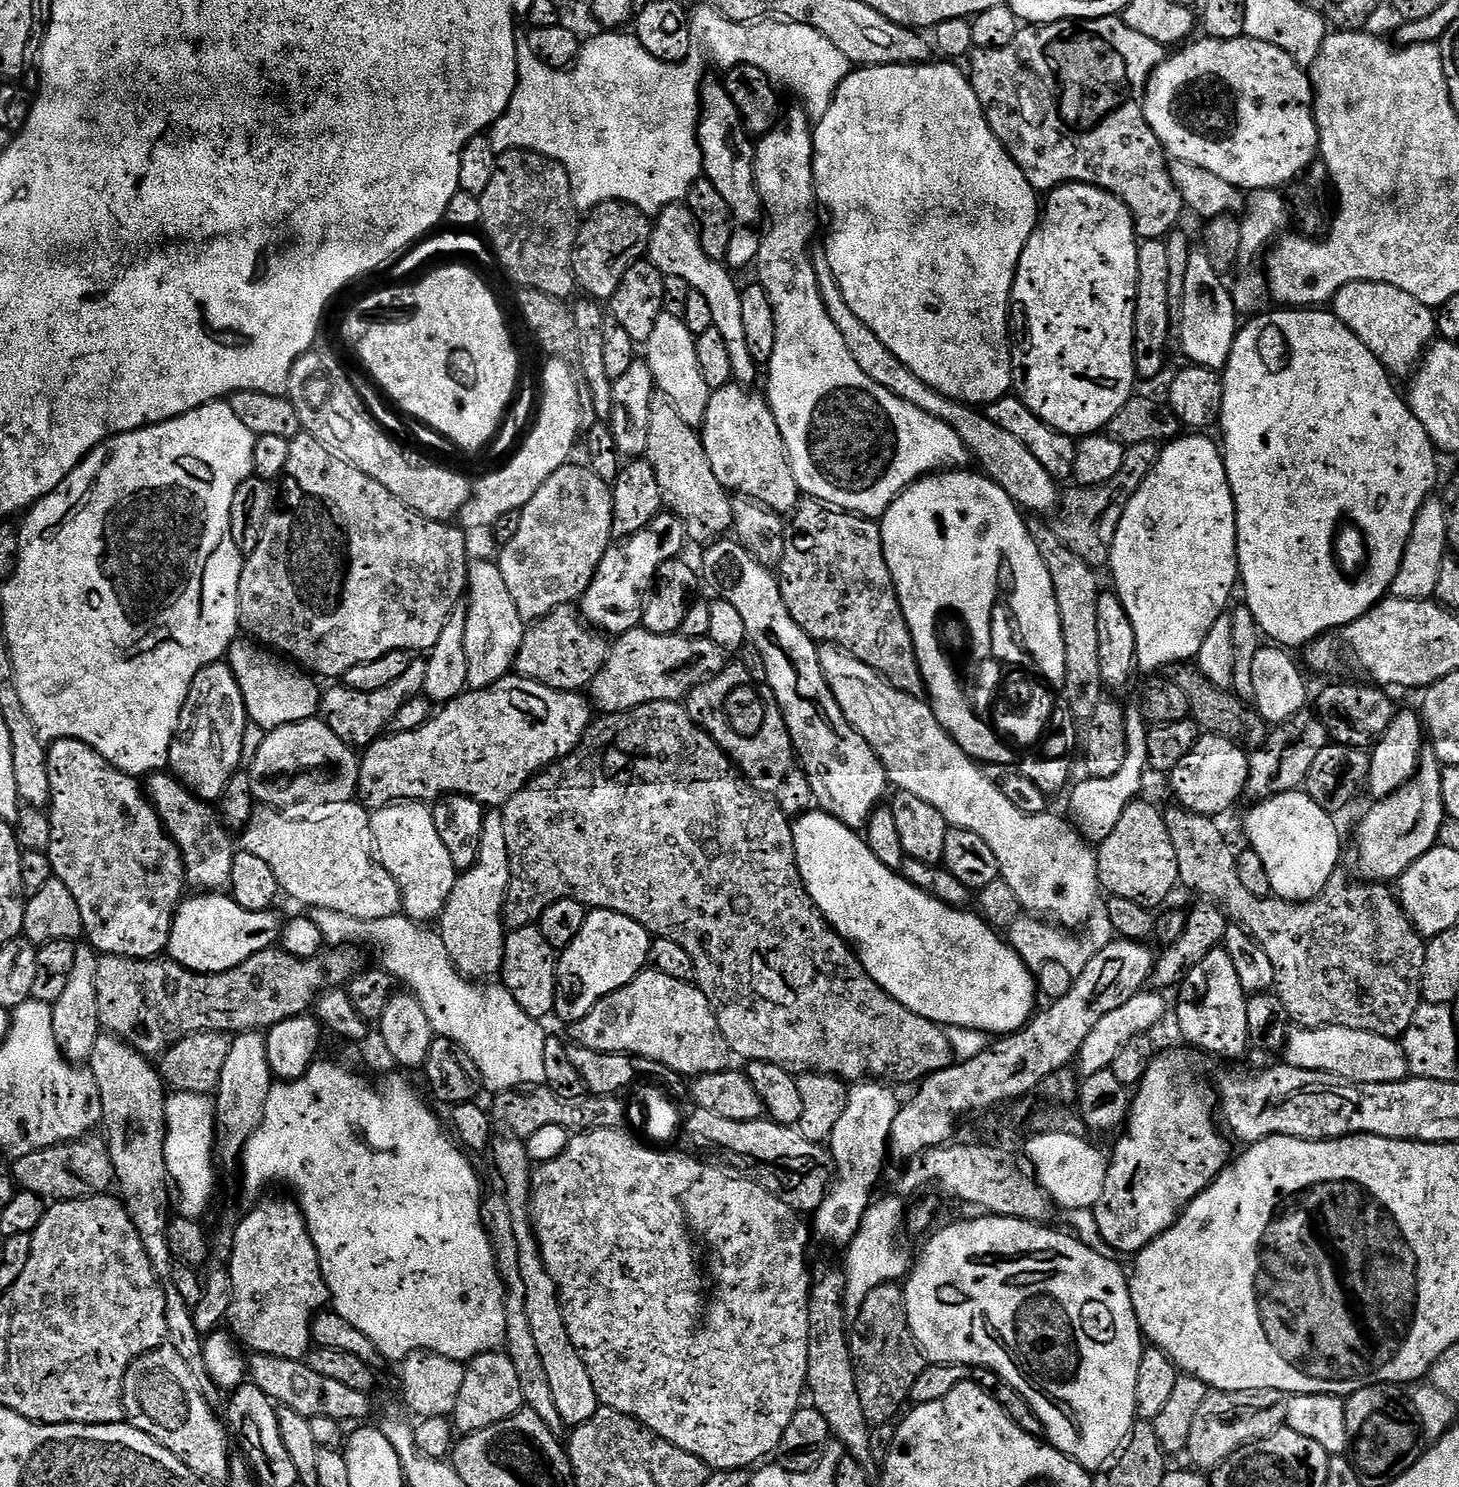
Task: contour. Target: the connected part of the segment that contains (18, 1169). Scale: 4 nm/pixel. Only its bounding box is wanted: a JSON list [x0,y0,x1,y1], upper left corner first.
[14,1134,116,1202]

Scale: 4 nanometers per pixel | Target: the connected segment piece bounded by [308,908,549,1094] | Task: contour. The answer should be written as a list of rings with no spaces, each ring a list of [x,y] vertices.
[[[313,908],[308,915],[319,926],[327,947],[338,950],[370,942],[380,949],[383,971],[409,987],[407,989],[422,1006],[437,1037],[462,1046],[470,1054],[487,1091],[499,1094],[545,1083],[547,1030],[522,1010],[503,984],[482,983],[465,977],[435,929],[426,929],[429,927],[406,914],[364,921],[342,912]]]

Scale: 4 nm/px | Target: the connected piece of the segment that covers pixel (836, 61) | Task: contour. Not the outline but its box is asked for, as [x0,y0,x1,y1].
[702,14,850,121]

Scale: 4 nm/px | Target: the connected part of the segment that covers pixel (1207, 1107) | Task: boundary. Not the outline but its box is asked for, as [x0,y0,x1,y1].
[1094,1048,1230,1254]

